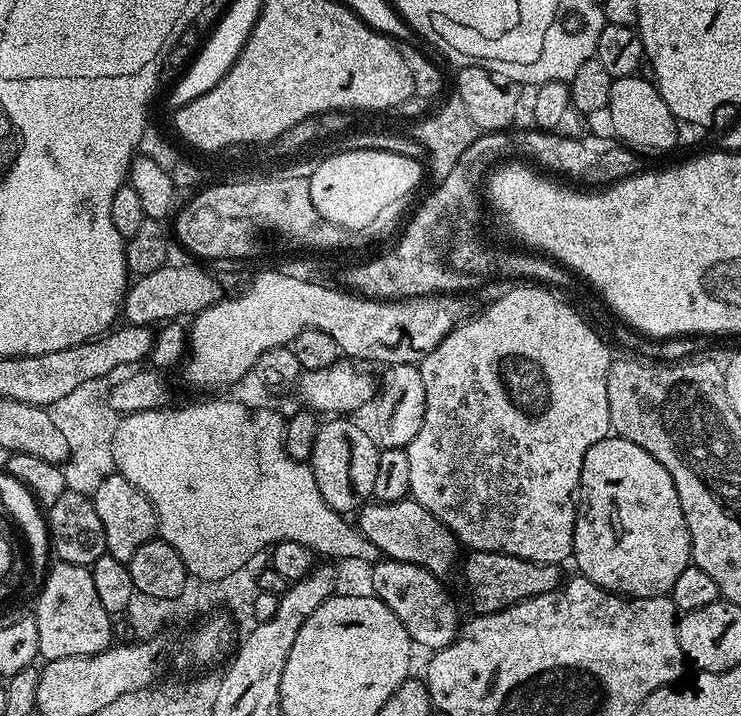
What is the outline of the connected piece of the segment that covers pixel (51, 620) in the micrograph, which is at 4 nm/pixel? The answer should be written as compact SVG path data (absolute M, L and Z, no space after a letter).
M53 563L43 577L44 585L40 588L40 597L36 600L34 615L38 622L38 646L40 656L45 661L58 658L78 658L79 656L93 656L105 652L113 643L112 620L113 617L102 606L98 593L94 587L94 578L91 571L82 564Z

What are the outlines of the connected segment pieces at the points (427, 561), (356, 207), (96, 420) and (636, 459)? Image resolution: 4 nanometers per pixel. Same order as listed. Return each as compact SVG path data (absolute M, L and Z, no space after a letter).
M414 499L399 500L382 504L368 502L358 512L360 524L358 530L374 546L378 546L381 557L398 562L410 562L430 570L430 574L444 578L452 567L457 567L456 548L458 541L456 536L430 510L426 510Z
M336 150L333 152L333 156L326 157L313 170L312 176L307 177L310 198L314 202L314 206L318 206L318 214L322 214L322 218L326 218L326 222L334 222L343 228L357 229L366 226L370 222L374 222L374 218L378 218L378 214L382 214L382 210L386 210L386 206L394 206L407 201L407 196L420 184L422 164L421 161L414 158L402 158L402 154L390 154L378 150L358 150L357 152Z
M103 379L91 380L82 383L73 393L66 394L48 408L54 426L61 431L72 450L71 456L62 466L68 489L86 497L91 497L98 490L99 483L115 471L113 438L120 416L109 406L107 389L107 383Z
M609 434L602 442L594 442L594 446L586 450L578 489L571 559L580 567L577 568L579 575L590 578L590 582L607 592L629 598L671 593L674 582L678 582L678 574L690 566L692 543L678 502L678 490L674 490L666 466L662 466L654 454L615 434Z

